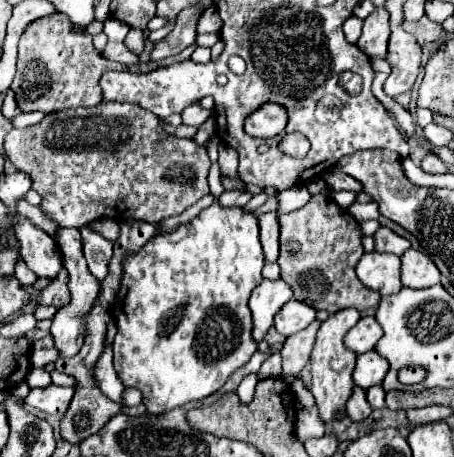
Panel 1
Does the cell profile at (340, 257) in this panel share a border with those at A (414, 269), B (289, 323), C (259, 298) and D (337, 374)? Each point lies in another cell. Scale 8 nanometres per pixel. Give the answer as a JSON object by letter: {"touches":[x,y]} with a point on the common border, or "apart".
{"A":"apart","B":{"touches":[305,303]},"C":{"touches":[288,285]},"D":{"touches":[347,307]}}

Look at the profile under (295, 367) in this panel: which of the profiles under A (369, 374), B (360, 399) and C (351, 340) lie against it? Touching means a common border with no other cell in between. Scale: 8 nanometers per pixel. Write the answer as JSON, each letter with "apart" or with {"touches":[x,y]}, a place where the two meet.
{"A":"apart","B":"apart","C":"apart"}

